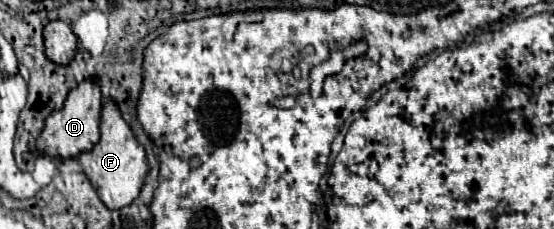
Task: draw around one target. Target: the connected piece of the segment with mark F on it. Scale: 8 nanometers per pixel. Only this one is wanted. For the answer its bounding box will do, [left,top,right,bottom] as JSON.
[77,99,149,209]

